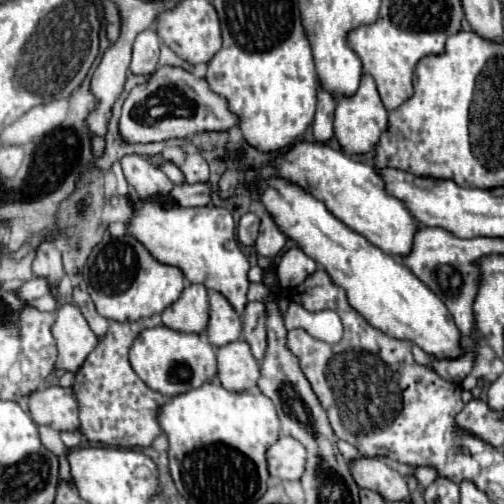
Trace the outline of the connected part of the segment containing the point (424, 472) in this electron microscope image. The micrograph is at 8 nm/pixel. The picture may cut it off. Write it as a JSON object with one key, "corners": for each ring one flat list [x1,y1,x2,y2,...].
{"corners":[[422,466,422,468,416,468,414,476,418,478,418,482,420,482,422,486,430,486,430,484,434,482,434,478,436,478,436,472,434,472,434,468]]}

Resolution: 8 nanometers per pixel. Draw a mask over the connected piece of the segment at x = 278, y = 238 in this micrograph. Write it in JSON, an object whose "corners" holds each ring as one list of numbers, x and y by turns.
{"corners":[[264,214,262,222,260,222,260,234,258,234,258,240,254,246,256,254,258,256,276,256,276,254,280,254,284,244,286,244,284,232,276,226,276,222,270,214]]}

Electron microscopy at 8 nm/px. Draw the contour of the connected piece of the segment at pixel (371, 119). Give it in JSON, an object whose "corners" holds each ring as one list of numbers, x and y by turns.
{"corners":[[362,74,360,88,352,96,338,96,336,100,336,110,334,110,334,134,340,142,340,146,348,154,366,154,374,148,374,144,380,140,382,130,388,124,388,112,382,106,382,100,378,96,376,84,370,74]]}

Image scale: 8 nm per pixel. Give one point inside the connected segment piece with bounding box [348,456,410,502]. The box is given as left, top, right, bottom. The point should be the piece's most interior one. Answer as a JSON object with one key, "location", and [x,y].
{"location":[371,473]}

